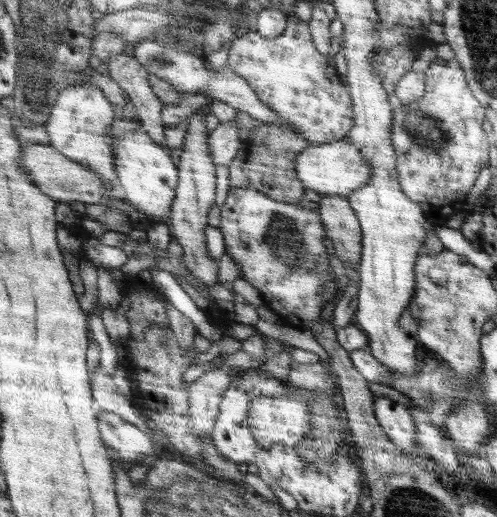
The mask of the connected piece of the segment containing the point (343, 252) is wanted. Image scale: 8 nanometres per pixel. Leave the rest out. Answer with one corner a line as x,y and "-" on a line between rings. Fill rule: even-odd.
323,194
319,201
319,215
335,255
343,264
358,271
362,262
362,227
348,197

